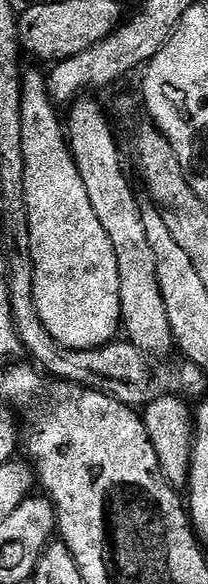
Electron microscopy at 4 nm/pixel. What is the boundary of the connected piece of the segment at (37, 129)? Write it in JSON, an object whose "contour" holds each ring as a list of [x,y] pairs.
{"contour":[[[29,72],[24,73],[21,82],[21,113],[23,114],[23,162],[25,163],[25,197],[27,198],[27,214],[29,215],[29,221],[31,222],[31,258],[33,259],[33,285],[35,286],[35,306],[37,307],[37,313],[39,318],[43,322],[43,326],[47,326],[47,330],[51,330],[51,334],[62,344],[68,348],[98,348],[104,344],[109,343],[118,335],[119,329],[122,327],[121,322],[121,291],[119,290],[119,262],[115,262],[115,246],[111,246],[111,238],[107,238],[107,230],[103,230],[103,225],[100,224],[98,216],[95,214],[94,207],[91,206],[91,197],[87,194],[87,186],[83,184],[83,174],[79,174],[79,166],[75,162],[73,152],[69,149],[69,141],[67,139],[67,128],[63,123],[63,116],[59,113],[58,105],[53,103],[53,96],[49,92],[49,81],[46,73],[41,72]]]}

